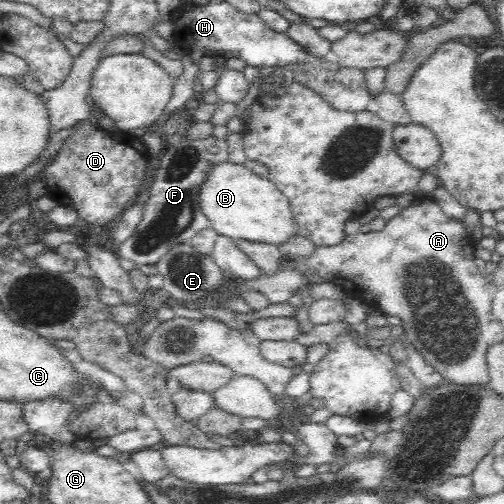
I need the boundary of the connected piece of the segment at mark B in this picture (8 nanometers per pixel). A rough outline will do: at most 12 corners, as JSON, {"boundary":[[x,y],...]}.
{"boundary":[[229,160],[198,190],[220,236],[279,245],[296,234],[267,176]]}

